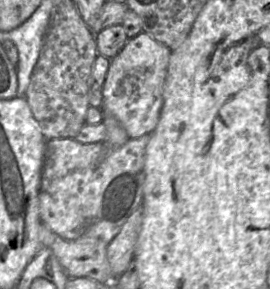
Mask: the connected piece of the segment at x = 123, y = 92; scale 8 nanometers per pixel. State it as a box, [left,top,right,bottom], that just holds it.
[100,31,171,139]

